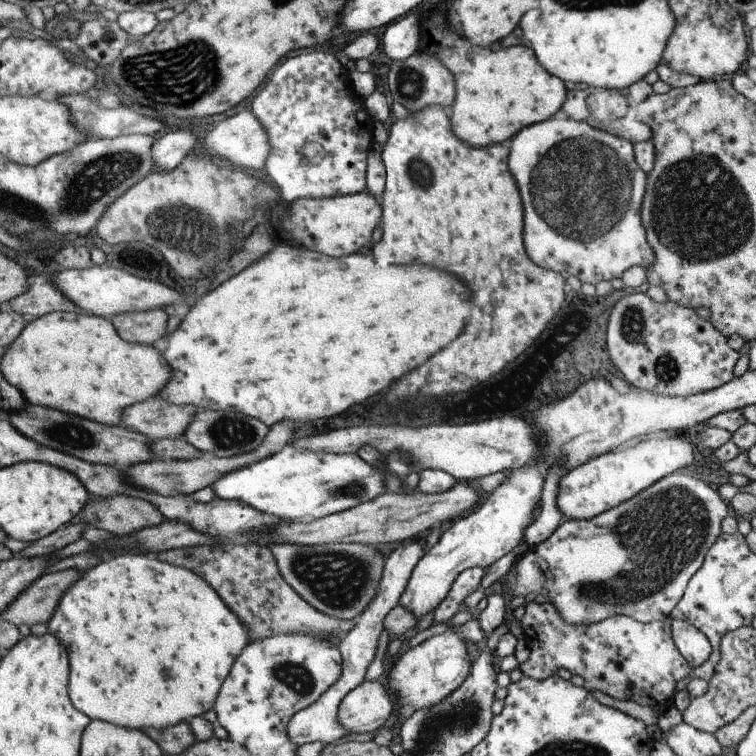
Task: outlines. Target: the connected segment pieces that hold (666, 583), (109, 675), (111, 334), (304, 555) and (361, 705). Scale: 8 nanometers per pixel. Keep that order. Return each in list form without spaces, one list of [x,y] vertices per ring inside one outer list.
[[[674,471],[596,518],[584,522],[563,520],[550,538],[522,555],[516,568],[517,576],[508,571],[504,595],[513,598],[520,594],[526,596],[529,592],[548,594],[548,602],[573,625],[597,623],[612,615],[626,615],[643,623],[662,620],[674,610],[688,581],[722,534],[721,522],[728,510],[716,488],[704,484],[700,477]]]
[[[156,554],[118,556],[104,558],[101,564],[88,569],[81,578],[76,581],[60,599],[52,618],[49,620],[48,633],[58,637],[58,640],[66,646],[70,656],[70,684],[68,694],[76,710],[84,712],[92,720],[104,720],[116,726],[124,728],[168,728],[178,722],[190,720],[202,716],[213,708],[220,687],[227,677],[228,671],[236,657],[250,643],[245,626],[238,617],[226,606],[226,603],[218,596],[218,593],[203,578],[200,578],[193,570],[163,563],[156,558]]]
[[[66,311],[28,320],[24,330],[2,357],[1,371],[30,405],[56,409],[109,427],[122,424],[126,407],[158,395],[172,378],[172,368],[153,345],[125,341],[120,338],[115,326],[102,317]]]
[[[272,541],[267,546],[274,555],[282,578],[316,610],[340,619],[357,619],[377,595],[383,568],[382,553],[362,543],[302,545]]]
[[[365,681],[344,696],[337,719],[349,734],[368,734],[383,727],[392,714],[392,700],[380,682]]]

